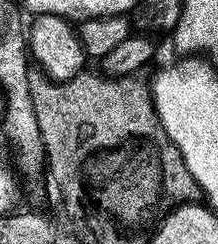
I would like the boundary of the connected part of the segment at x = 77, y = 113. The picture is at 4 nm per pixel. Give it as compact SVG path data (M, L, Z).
M83 71L71 81L55 81L47 77L45 72L31 72L32 103L35 104L36 119L39 120L47 154L52 155L59 147L68 147L79 141L80 148L87 155L118 151L123 148L121 145L126 145L149 131L154 113L147 86L145 89L144 86L137 85L137 80L134 79L105 76Z

